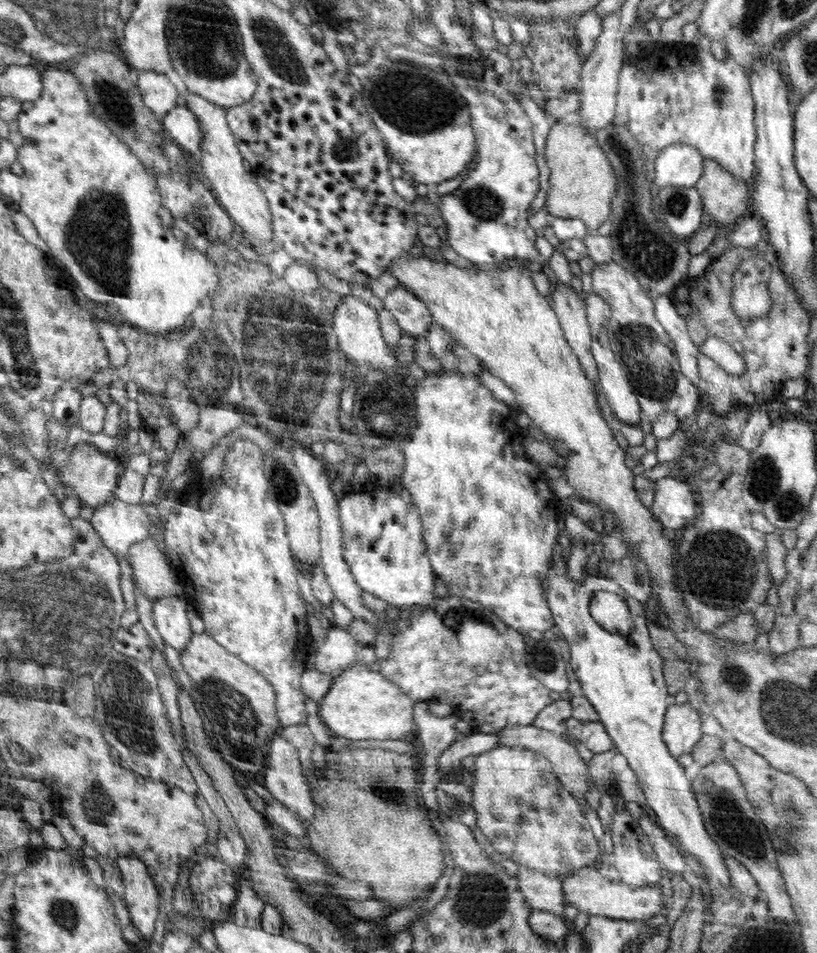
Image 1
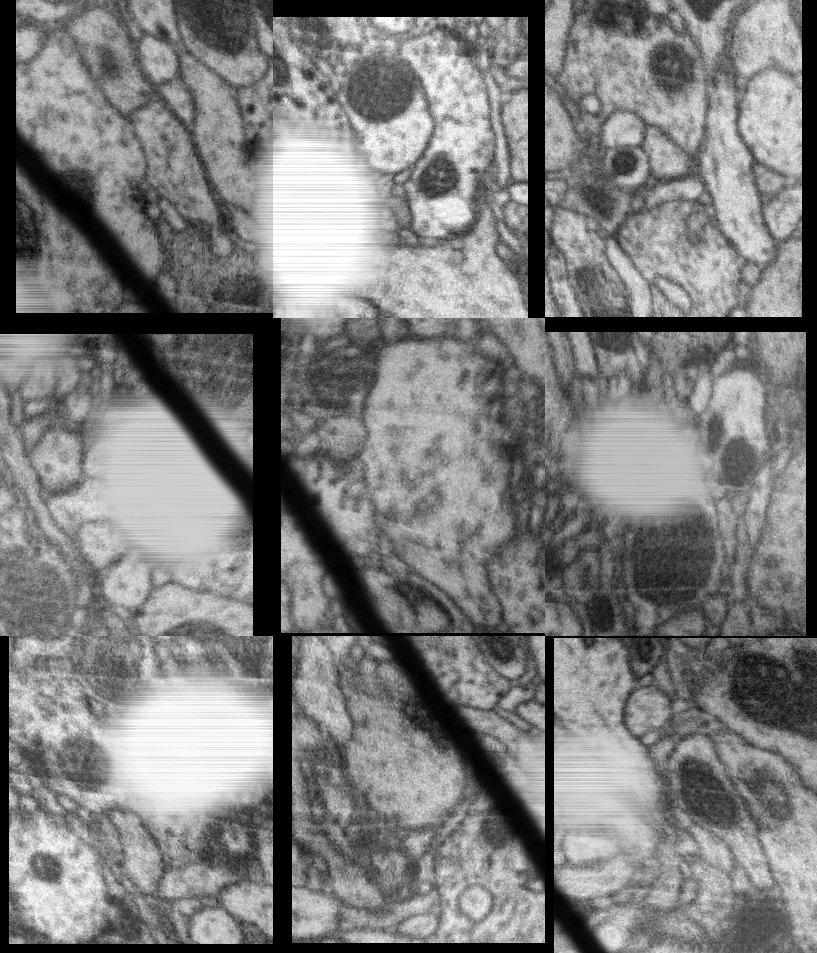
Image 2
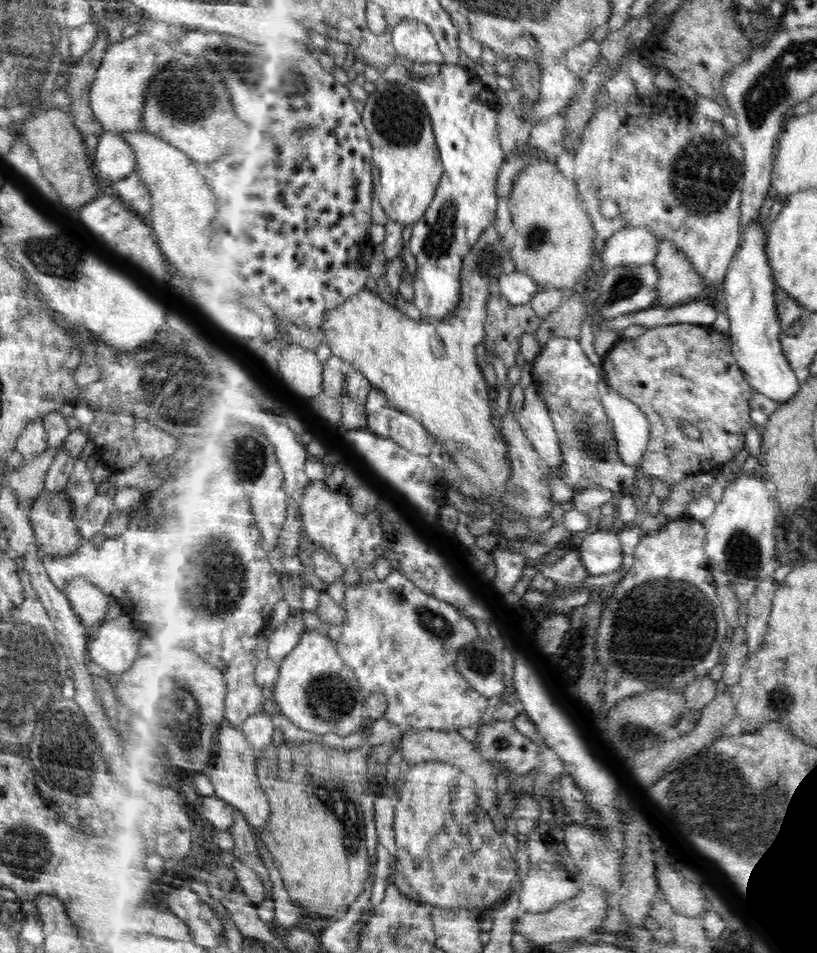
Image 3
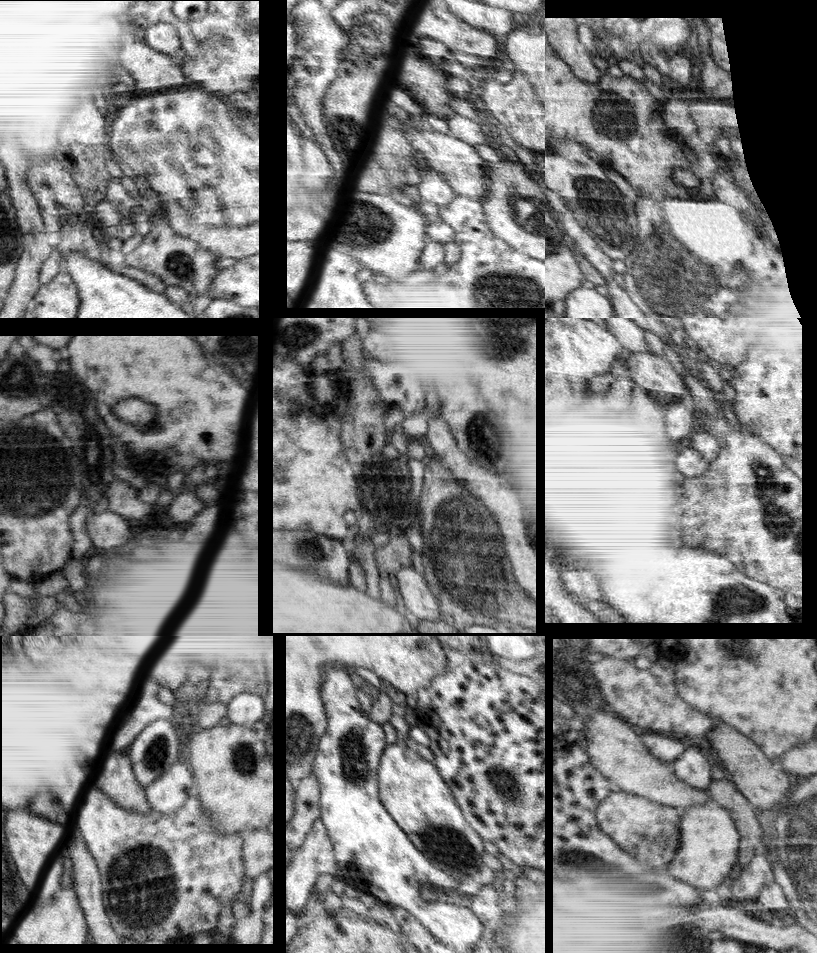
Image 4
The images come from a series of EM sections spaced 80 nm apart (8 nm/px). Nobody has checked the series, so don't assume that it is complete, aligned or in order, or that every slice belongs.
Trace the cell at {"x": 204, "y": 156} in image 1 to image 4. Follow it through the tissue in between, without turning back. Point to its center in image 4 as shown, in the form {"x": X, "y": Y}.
{"x": 614, "y": 751}

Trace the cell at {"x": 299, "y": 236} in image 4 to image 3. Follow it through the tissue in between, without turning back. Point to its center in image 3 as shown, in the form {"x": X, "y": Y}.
{"x": 417, "y": 747}

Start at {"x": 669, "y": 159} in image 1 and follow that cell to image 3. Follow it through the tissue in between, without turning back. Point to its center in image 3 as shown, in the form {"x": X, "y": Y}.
{"x": 632, "y": 247}

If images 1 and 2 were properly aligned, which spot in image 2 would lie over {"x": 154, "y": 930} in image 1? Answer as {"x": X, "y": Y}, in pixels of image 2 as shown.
{"x": 160, "y": 888}

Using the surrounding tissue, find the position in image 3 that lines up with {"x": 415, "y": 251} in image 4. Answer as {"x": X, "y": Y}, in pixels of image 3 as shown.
{"x": 290, "y": 654}

